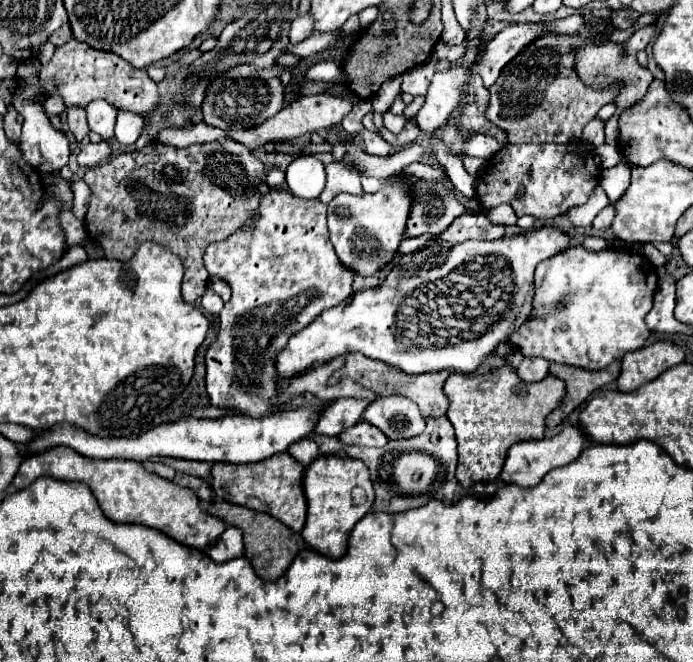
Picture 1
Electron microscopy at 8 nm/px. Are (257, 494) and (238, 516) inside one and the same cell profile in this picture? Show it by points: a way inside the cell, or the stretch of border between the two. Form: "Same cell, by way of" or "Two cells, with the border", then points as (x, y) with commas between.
Two cells, with the border (216, 499), (229, 501), (234, 505), (248, 507), (248, 509), (253, 509), (254, 511), (268, 513), (268, 515), (279, 519), (284, 525)

